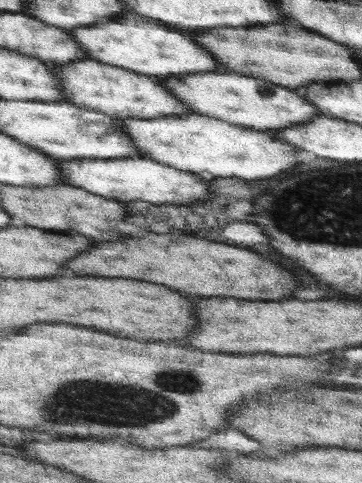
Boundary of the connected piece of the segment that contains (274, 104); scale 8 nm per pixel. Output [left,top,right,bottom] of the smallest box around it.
[161,71,321,130]

